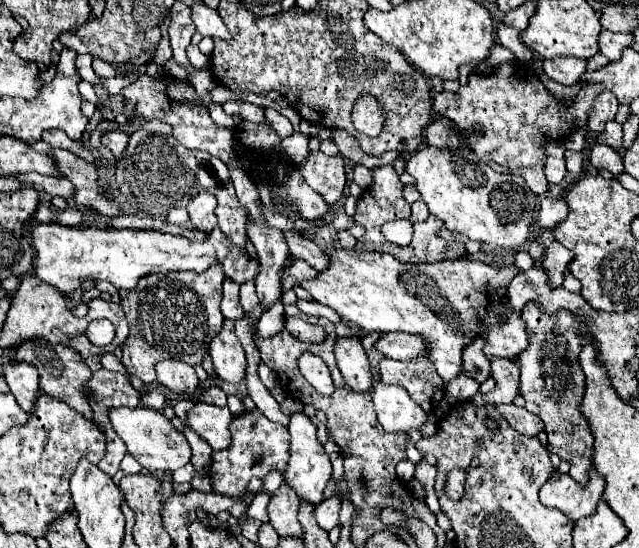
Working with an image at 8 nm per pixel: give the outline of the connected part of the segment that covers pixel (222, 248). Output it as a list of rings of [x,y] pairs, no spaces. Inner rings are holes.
[[[37,223],[33,227],[35,275],[61,291],[73,293],[85,279],[103,279],[117,289],[133,289],[141,277],[171,271],[203,273],[211,265],[221,265],[225,277],[243,285],[259,273],[259,259],[251,257],[243,247],[233,245],[219,227],[207,233],[205,241],[191,241],[179,235],[139,229],[97,229],[97,227],[65,227],[59,223]]]

